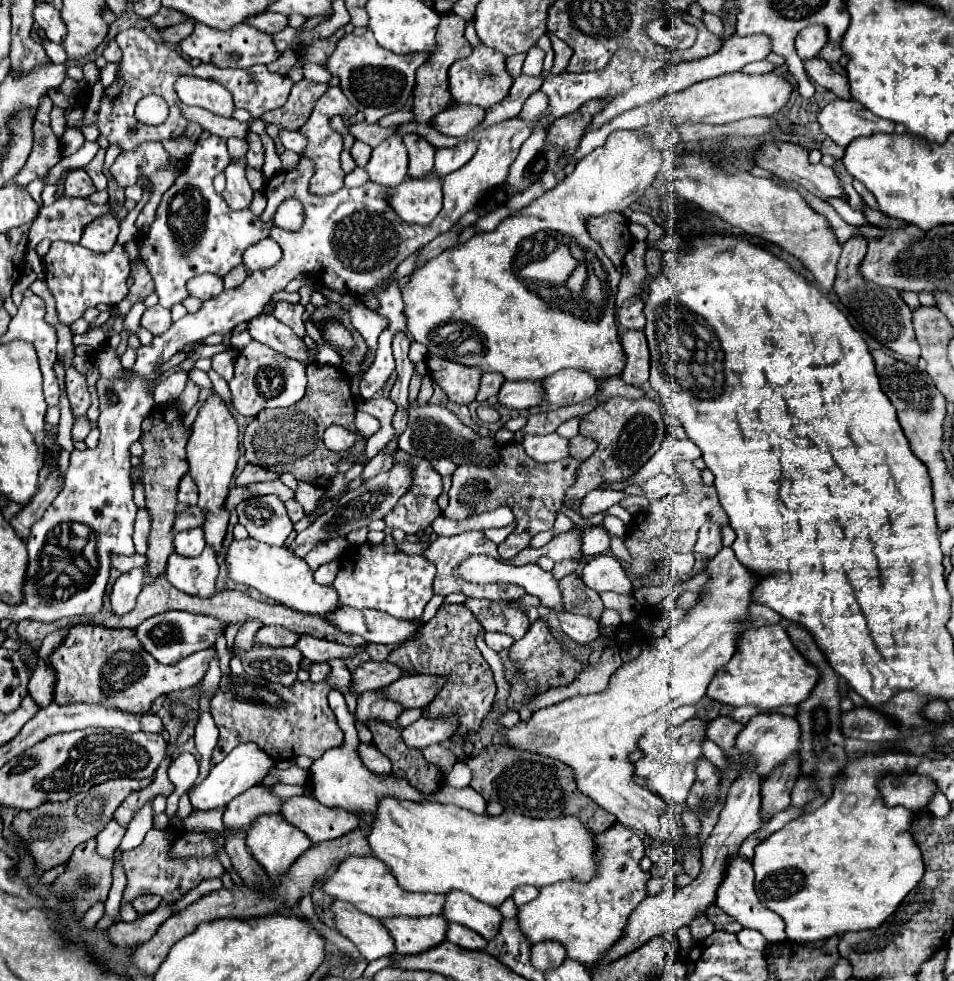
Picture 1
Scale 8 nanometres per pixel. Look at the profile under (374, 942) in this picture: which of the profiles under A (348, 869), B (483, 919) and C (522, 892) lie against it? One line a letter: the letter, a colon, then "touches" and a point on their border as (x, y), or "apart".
A: touches (357, 909)
B: apart
C: apart

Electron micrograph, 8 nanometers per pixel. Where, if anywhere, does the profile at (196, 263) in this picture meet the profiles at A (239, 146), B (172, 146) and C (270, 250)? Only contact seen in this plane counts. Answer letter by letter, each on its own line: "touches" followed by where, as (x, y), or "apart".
A: touches (228, 150)
B: touches (191, 153)
C: touches (249, 246)

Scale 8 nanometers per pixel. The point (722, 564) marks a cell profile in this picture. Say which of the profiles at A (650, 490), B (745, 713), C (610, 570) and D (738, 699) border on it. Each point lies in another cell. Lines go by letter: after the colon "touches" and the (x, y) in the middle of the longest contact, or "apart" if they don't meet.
A: apart
B: apart
C: apart
D: touches (725, 663)

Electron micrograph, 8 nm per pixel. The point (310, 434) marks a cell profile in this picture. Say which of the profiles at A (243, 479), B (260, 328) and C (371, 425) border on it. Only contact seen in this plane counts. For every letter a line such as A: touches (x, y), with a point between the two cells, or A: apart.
A: touches (263, 467)
B: touches (322, 364)
C: touches (354, 423)

